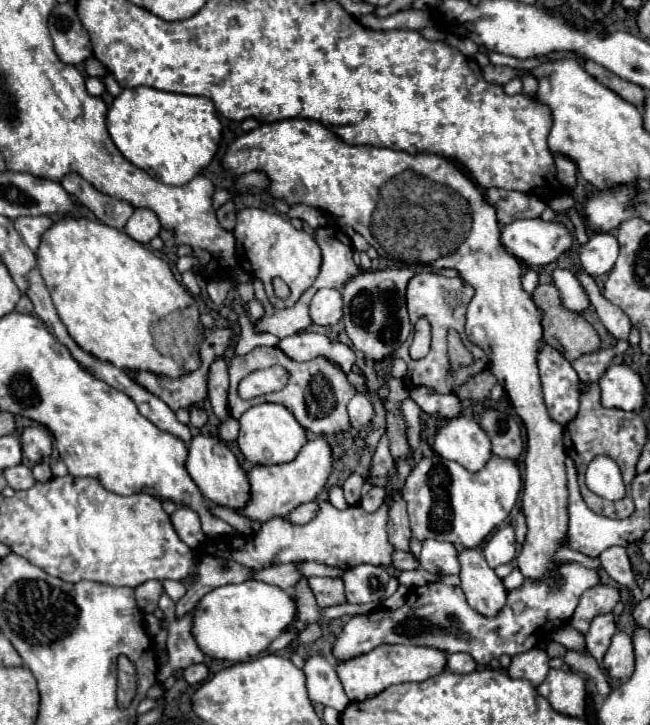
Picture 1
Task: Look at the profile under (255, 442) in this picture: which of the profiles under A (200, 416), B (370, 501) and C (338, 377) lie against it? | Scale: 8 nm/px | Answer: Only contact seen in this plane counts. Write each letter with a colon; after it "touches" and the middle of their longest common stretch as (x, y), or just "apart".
A: apart
B: apart
C: touches (283, 406)

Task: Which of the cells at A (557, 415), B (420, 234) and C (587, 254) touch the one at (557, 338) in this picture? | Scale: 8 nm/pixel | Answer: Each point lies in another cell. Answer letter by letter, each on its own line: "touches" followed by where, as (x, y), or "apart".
A: touches (557, 350)
B: touches (541, 315)
C: apart

